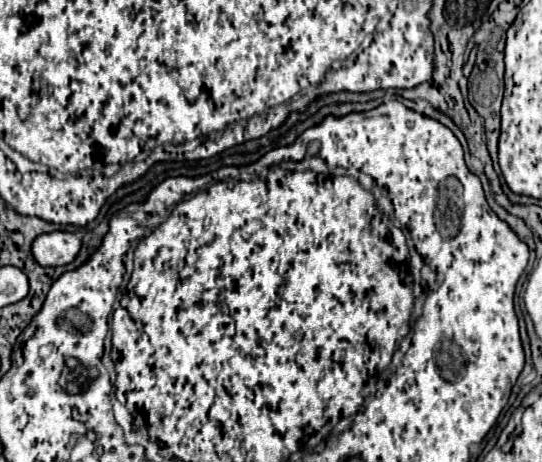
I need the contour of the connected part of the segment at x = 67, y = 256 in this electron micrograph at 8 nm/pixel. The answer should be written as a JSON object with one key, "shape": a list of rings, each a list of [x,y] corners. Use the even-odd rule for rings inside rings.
{"shape":[[[53,231],[53,233],[43,233],[33,241],[31,253],[39,265],[57,267],[71,263],[79,247],[81,241],[77,239],[77,235],[69,231]]]}

